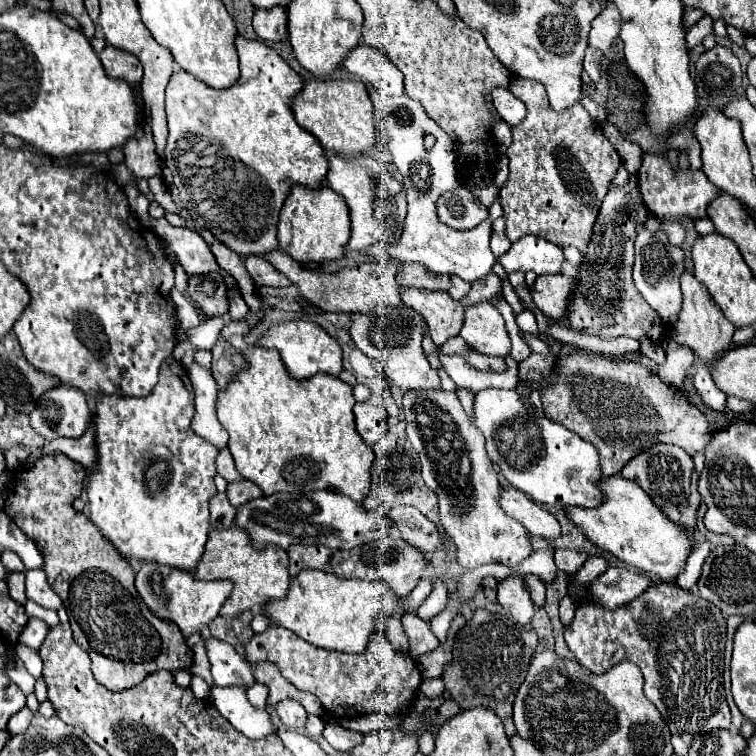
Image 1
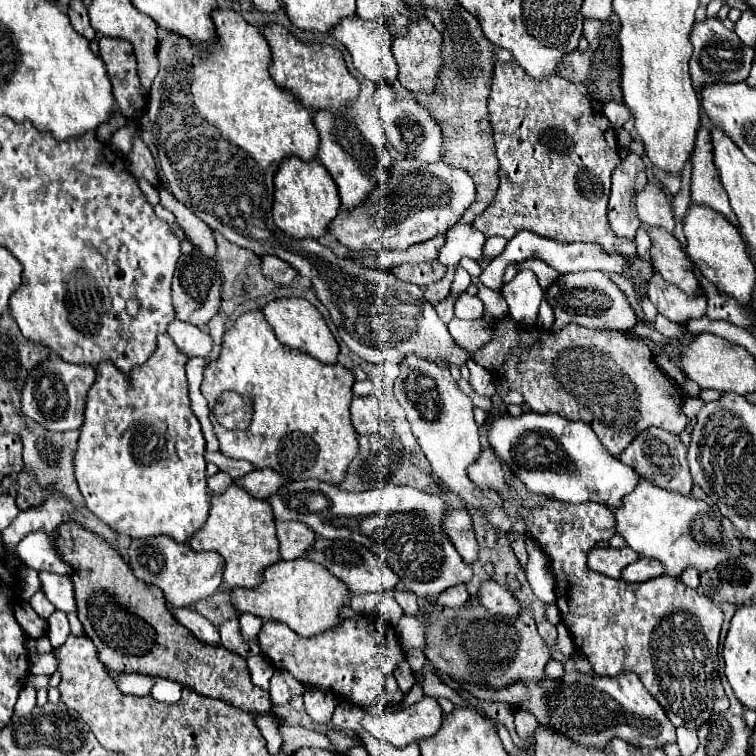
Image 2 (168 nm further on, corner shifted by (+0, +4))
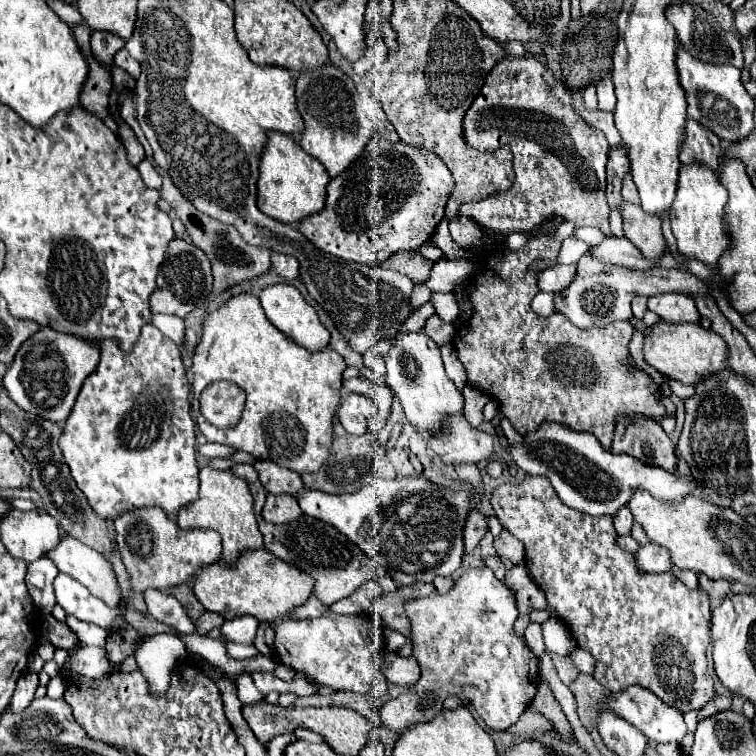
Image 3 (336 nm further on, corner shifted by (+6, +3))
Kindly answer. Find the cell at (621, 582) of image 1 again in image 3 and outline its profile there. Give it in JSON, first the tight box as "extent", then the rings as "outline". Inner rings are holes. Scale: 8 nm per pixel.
{"extent":[637,542,671,572],"outline":[[[649,542],[639,548],[637,556],[637,566],[643,572],[669,572],[671,570],[671,556],[665,546],[659,546],[655,542]]]}

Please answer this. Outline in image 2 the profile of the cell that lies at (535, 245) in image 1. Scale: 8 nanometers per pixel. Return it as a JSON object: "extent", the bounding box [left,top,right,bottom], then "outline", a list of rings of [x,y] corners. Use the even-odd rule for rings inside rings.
{"extent":[479,231,653,303],"outline":[[[519,231],[513,239],[509,239],[505,251],[503,251],[499,257],[495,257],[495,259],[483,269],[483,273],[479,275],[479,283],[483,283],[485,287],[497,291],[499,285],[501,285],[501,277],[503,277],[505,269],[507,269],[509,265],[513,265],[513,263],[531,259],[531,257],[537,257],[537,259],[545,261],[549,267],[553,267],[553,269],[559,271],[559,273],[571,273],[571,271],[583,271],[583,269],[601,269],[601,271],[615,271],[615,273],[620,275],[627,274],[637,284],[641,284],[641,286],[634,287],[639,303],[642,294],[648,295],[648,282],[653,275],[652,265],[647,261],[643,261],[641,257],[635,257],[635,259],[629,263],[629,261],[625,261],[625,259],[619,257],[619,255],[605,255],[597,245],[583,245],[583,243],[571,243],[571,245],[567,245],[567,243],[551,241],[551,239],[547,239],[547,237],[539,237],[537,233],[531,233],[531,231]]]}

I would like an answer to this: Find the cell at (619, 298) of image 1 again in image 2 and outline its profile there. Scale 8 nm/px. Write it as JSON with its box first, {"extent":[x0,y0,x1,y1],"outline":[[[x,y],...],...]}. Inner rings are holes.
{"extent":[607,153,645,241],"outline":[[[629,153],[625,161],[613,171],[611,197],[607,207],[607,219],[611,231],[619,239],[635,241],[635,231],[641,227],[641,221],[635,211],[637,197],[637,177],[645,171],[645,165],[639,155]]]}

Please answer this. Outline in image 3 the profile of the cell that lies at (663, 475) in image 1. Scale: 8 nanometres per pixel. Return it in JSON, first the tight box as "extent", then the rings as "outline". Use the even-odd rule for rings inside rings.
{"extent":[611,416,675,470],"outline":[[[647,416],[619,418],[611,442],[613,454],[629,454],[651,466],[665,466],[675,470],[675,446],[669,436],[663,432],[657,420]]]}

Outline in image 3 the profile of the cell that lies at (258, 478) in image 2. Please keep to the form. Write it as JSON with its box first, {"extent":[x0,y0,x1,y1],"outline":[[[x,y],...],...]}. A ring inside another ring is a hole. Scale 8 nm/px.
{"extent":[253,460,303,494],"outline":[[[257,460],[253,466],[255,466],[259,480],[261,480],[261,484],[265,486],[267,492],[297,494],[297,492],[303,490],[301,476],[297,472],[289,470],[289,468],[281,468],[281,466],[277,466],[275,462],[269,462],[269,460]]]}

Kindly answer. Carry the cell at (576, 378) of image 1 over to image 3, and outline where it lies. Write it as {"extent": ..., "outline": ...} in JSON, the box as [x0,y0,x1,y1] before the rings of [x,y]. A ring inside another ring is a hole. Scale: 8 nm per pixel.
{"extent":[455,230,665,450],"outline":[[[541,230],[541,232],[535,232],[535,234],[529,234],[527,238],[527,244],[519,250],[511,250],[505,242],[495,242],[493,250],[489,252],[483,252],[483,254],[477,254],[473,260],[475,260],[475,274],[469,276],[469,284],[471,284],[471,294],[469,294],[469,300],[471,300],[471,308],[473,308],[473,314],[469,318],[469,324],[455,336],[455,350],[457,350],[457,358],[463,362],[465,370],[467,370],[467,380],[473,388],[479,388],[483,392],[487,392],[489,396],[495,396],[497,402],[499,402],[499,410],[503,412],[503,416],[511,422],[511,426],[519,432],[519,434],[529,434],[529,432],[535,432],[543,422],[557,422],[557,424],[563,424],[563,426],[569,426],[571,430],[575,432],[589,432],[593,434],[601,446],[605,446],[605,450],[609,450],[609,442],[611,442],[611,436],[613,436],[613,428],[615,428],[615,418],[619,414],[643,414],[643,416],[651,416],[651,418],[663,418],[665,416],[665,406],[661,404],[661,396],[657,392],[657,386],[653,384],[653,380],[645,374],[645,372],[637,372],[629,366],[629,342],[631,342],[631,334],[633,334],[633,326],[631,322],[613,322],[609,326],[603,326],[603,328],[577,328],[573,326],[563,314],[557,314],[553,312],[551,316],[537,316],[533,310],[531,310],[531,300],[535,298],[535,294],[539,292],[539,286],[537,286],[537,274],[549,266],[555,266],[557,262],[557,254],[559,254],[559,248],[561,248],[561,242],[555,240],[553,236],[553,230]]]}

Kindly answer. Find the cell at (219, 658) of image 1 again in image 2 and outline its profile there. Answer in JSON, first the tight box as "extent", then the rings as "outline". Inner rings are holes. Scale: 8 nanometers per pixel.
{"extent":[171,609,221,647],"outline":[[[171,609],[171,613],[175,615],[175,619],[187,627],[199,641],[213,645],[213,647],[221,647],[221,637],[219,637],[219,629],[215,625],[211,625],[203,615],[195,613],[193,609]]]}

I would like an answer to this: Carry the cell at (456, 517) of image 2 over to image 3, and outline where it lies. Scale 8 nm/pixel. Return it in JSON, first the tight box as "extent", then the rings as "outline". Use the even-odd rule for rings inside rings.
{"extent":[465,510,487,552],"outline":[[[479,510],[471,512],[469,518],[467,518],[467,524],[465,524],[465,550],[471,552],[477,548],[479,540],[485,536],[487,532],[487,518],[485,514],[481,514]]]}

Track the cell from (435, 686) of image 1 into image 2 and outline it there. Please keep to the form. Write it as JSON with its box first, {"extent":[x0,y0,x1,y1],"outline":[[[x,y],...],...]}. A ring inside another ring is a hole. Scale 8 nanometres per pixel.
{"extent":[387,683,424,710],"outline":[[[416,683],[411,691],[405,695],[402,701],[399,703],[398,706],[389,705],[387,708],[391,710],[400,710],[409,707],[413,703],[420,701],[424,697],[424,692],[422,685],[420,683]]]}

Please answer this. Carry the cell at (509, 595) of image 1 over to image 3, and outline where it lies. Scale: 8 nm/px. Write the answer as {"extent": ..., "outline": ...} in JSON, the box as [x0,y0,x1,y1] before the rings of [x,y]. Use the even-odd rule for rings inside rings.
{"extent":[379,566,539,734],"outline":[[[487,566],[469,568],[455,580],[453,588],[447,594],[433,592],[425,598],[415,598],[405,602],[405,614],[411,624],[413,658],[421,668],[421,676],[409,690],[413,694],[401,694],[385,702],[383,708],[379,710],[379,716],[387,728],[399,734],[407,726],[413,726],[417,722],[427,722],[437,714],[437,708],[441,712],[443,700],[447,696],[459,696],[469,700],[469,704],[477,710],[477,714],[489,728],[507,730],[519,720],[519,716],[531,704],[537,692],[539,658],[531,652],[525,638],[515,634],[513,624],[519,614],[515,606],[515,596],[501,580],[495,578],[493,570],[489,570]]]}

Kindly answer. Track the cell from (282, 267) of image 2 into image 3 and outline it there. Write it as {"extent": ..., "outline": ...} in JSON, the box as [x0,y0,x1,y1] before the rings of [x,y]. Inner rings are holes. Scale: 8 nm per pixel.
{"extent":[273,252,299,280],"outline":[[[273,252],[273,270],[283,276],[285,280],[295,280],[299,278],[299,262],[295,256]]]}

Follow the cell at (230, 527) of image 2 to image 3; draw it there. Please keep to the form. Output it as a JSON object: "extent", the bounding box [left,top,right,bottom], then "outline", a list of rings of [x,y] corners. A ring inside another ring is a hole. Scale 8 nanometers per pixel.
{"extent":[177,462,263,564],"outline":[[[207,462],[199,472],[201,488],[199,498],[177,512],[177,522],[181,528],[213,528],[223,538],[223,560],[227,564],[235,562],[235,556],[249,548],[263,548],[263,538],[253,514],[253,498],[249,486],[243,478],[237,478],[231,470],[215,470]]]}

